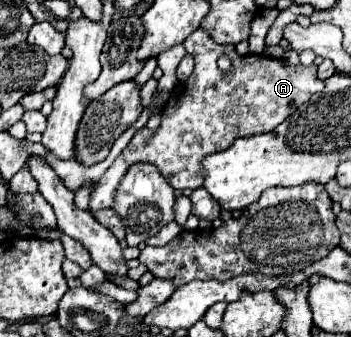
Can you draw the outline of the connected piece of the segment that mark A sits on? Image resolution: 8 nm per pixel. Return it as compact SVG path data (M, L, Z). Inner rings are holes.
M201 27L195 33L191 33L183 45L185 45L187 53L195 59L195 71L193 71L193 75L187 81L177 83L175 89L171 91L171 97L169 97L169 101L165 103L165 107L161 111L163 121L161 121L159 131L153 133L147 127L143 127L141 131L137 131L133 135L131 143L123 149L123 153L107 169L107 173L95 185L95 191L93 191L91 203L89 203L89 211L99 211L99 209L111 207L113 205L113 193L115 193L121 177L127 173L127 169L133 163L139 163L139 161L157 165L159 171L161 171L161 175L169 181L169 185L173 189L181 189L183 191L183 189L199 189L199 187L203 187L203 167L201 167L203 157L227 149L239 137L251 137L251 135L257 135L257 133L269 133L269 131L273 131L299 105L307 103L307 99L311 99L311 95L323 91L323 81L317 79L317 67L315 65L309 65L309 67L305 67L305 65L291 67L285 61L271 59L267 55L245 55L245 57L241 57L241 55L237 55L237 51L235 51L233 45L219 45L219 43L215 43ZM223 53L227 53L229 59L231 59L231 63L233 63L231 71L227 71L227 73L219 71L219 67L217 67L217 59Z

